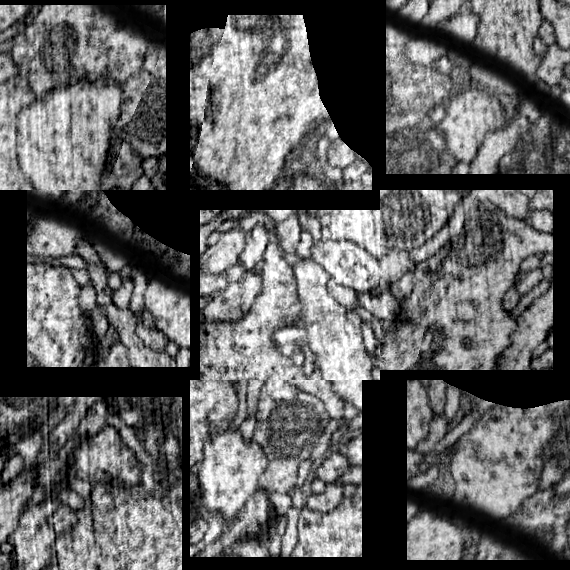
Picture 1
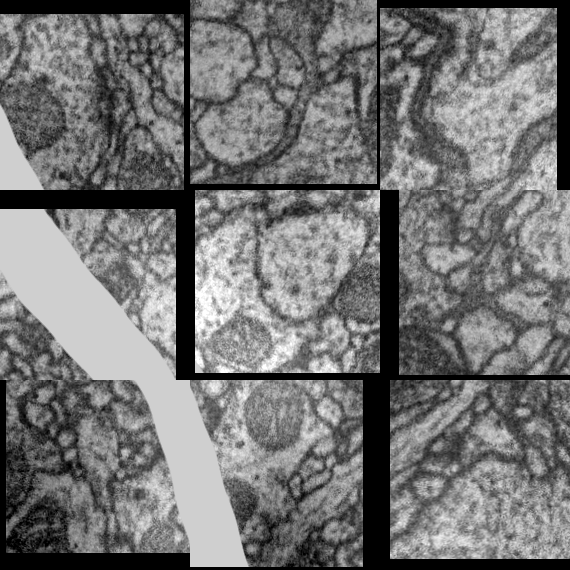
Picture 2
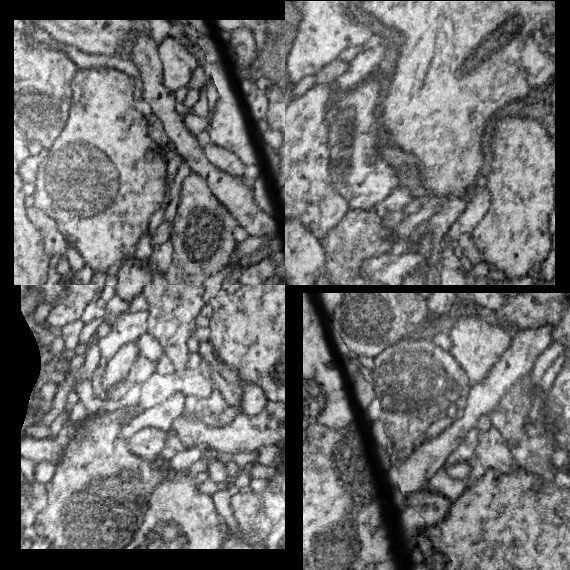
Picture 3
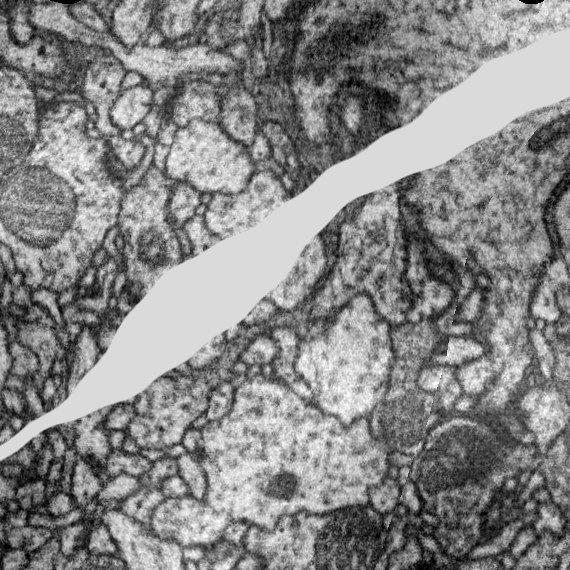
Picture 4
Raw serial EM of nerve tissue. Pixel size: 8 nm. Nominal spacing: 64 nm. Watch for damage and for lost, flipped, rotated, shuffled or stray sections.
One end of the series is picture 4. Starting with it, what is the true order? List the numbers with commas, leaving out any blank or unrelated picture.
4, 3, 2, 1

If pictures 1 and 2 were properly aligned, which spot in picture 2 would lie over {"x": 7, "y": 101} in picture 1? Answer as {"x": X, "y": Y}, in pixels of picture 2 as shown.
{"x": 246, "y": 224}

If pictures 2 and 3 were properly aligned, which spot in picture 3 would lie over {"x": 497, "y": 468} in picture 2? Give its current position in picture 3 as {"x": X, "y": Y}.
{"x": 499, "y": 490}

